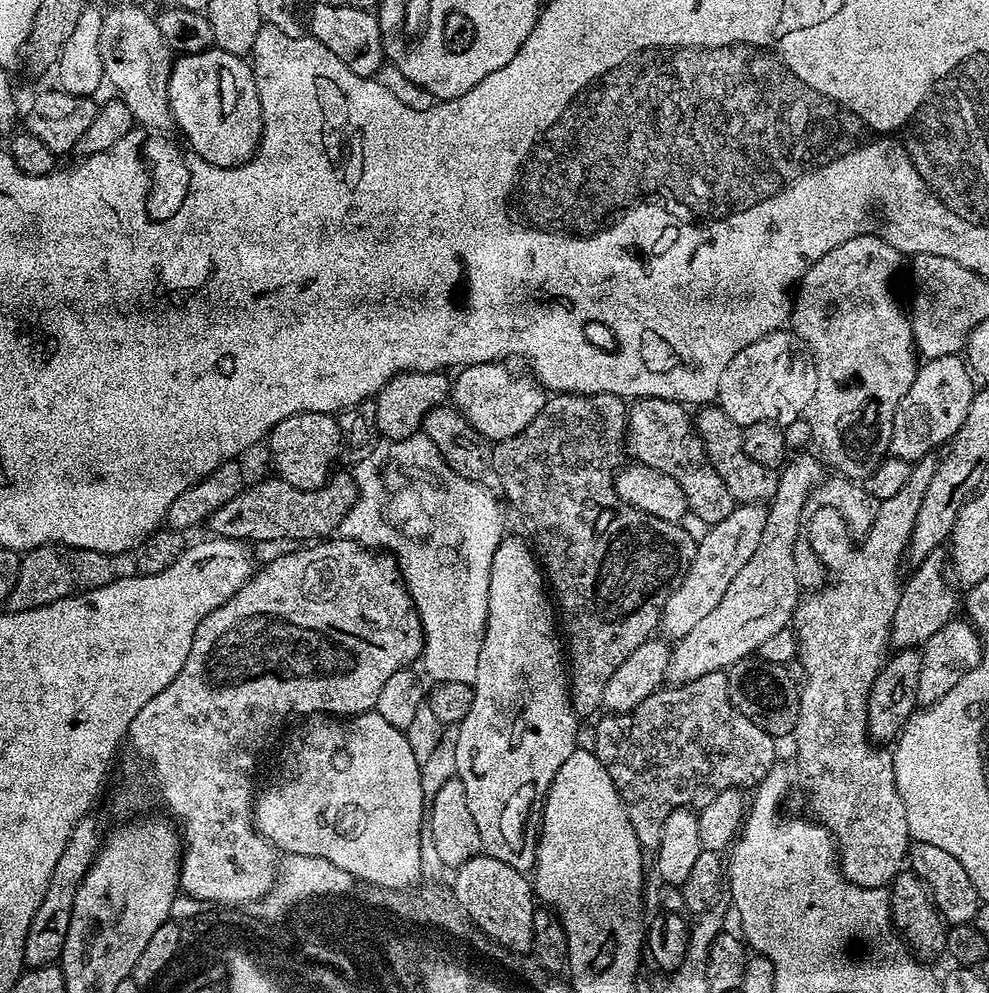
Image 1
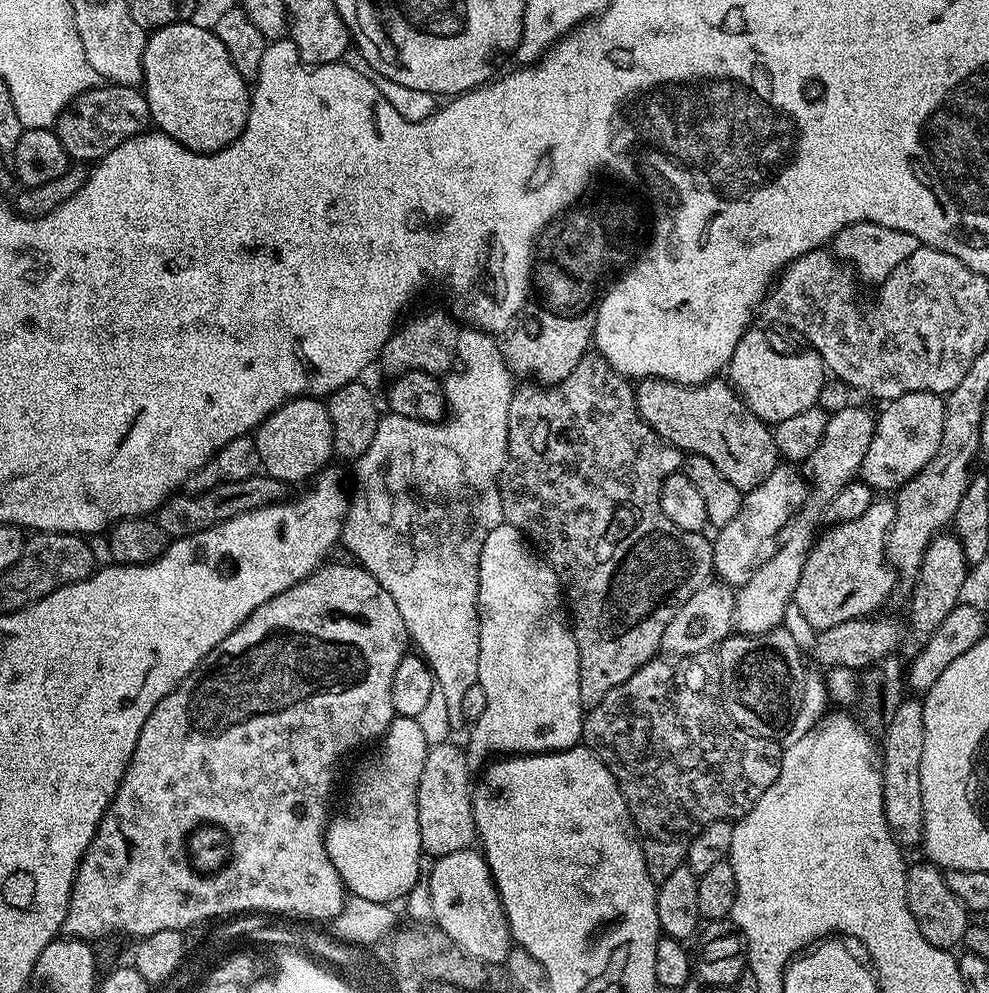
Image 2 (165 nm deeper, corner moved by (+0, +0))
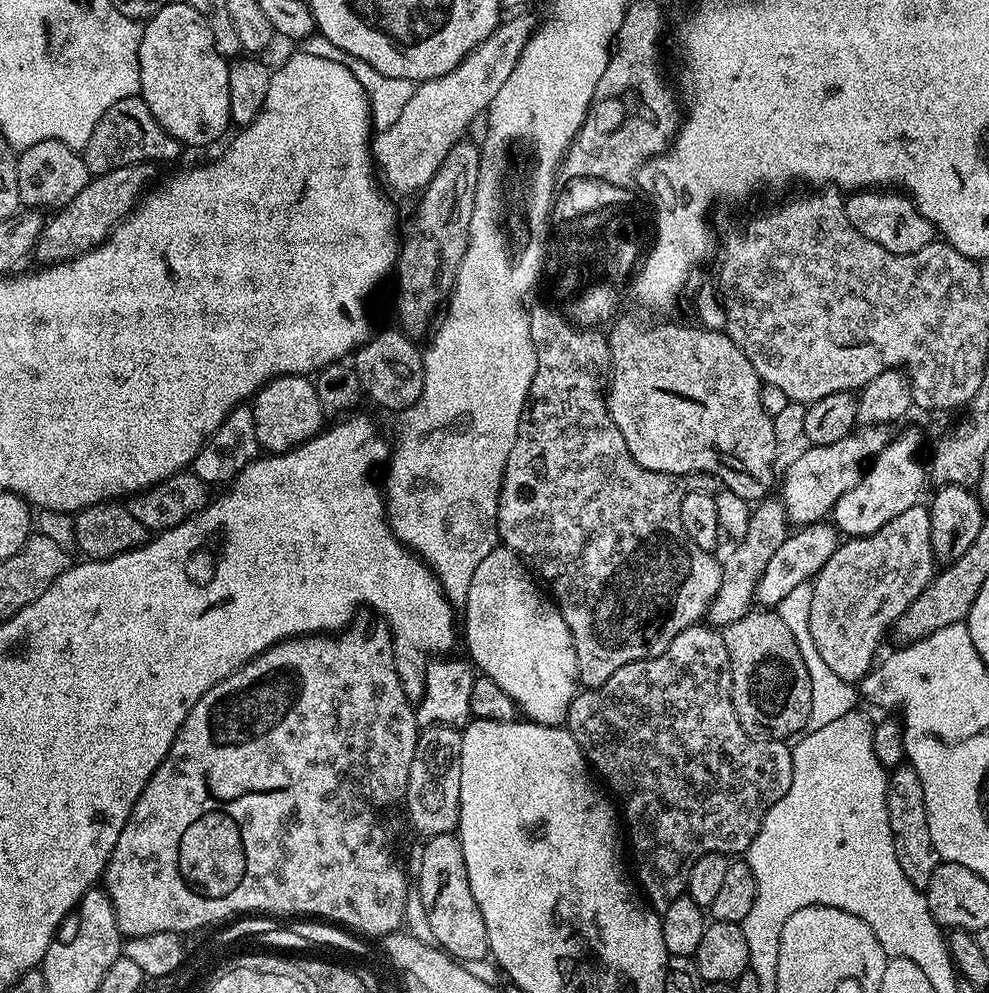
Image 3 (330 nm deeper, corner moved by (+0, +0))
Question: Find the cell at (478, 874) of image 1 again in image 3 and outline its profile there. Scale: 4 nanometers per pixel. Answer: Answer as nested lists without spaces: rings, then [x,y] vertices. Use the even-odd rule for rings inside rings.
[[[438,834],[427,837],[423,843],[418,891],[437,945],[457,962],[485,959],[489,955],[486,922],[482,922],[482,910],[478,910],[478,902],[470,894],[470,878],[466,878],[466,858],[462,858],[459,835]]]

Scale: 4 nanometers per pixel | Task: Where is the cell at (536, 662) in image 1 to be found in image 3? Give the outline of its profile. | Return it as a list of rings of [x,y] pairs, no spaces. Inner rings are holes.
[[[503,546],[490,550],[490,554],[482,558],[478,570],[474,570],[474,582],[470,582],[470,594],[462,605],[462,640],[463,643],[464,640],[468,643],[467,655],[471,663],[483,675],[498,682],[498,686],[502,686],[502,690],[510,694],[517,709],[523,715],[524,712],[528,715],[525,717],[531,723],[560,726],[567,721],[568,707],[576,697],[580,675],[570,630],[559,608],[545,595],[542,588],[540,593],[539,587],[541,588],[541,585],[534,579],[533,573],[529,571],[518,553]]]

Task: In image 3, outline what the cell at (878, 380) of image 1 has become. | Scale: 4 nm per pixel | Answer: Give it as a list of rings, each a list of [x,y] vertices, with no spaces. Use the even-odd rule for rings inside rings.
[[[856,190],[845,199],[846,218],[864,238],[889,250],[895,256],[917,253],[933,243],[936,231],[923,216],[912,197],[900,190]]]

